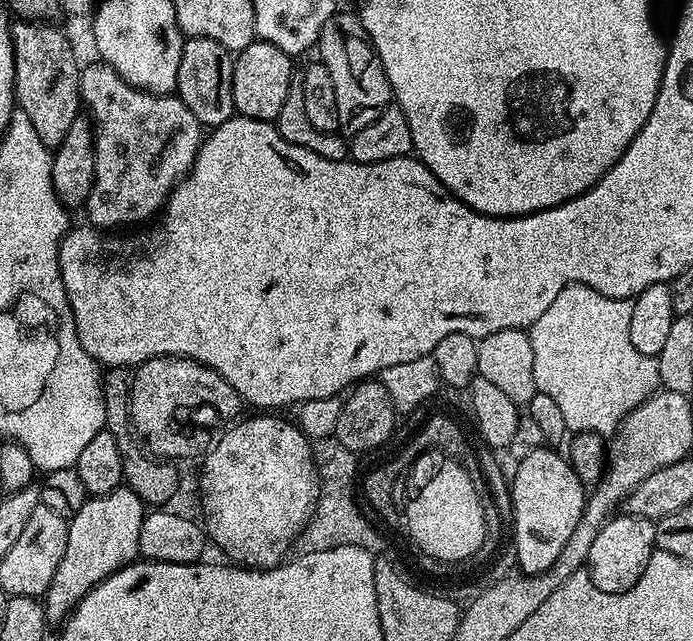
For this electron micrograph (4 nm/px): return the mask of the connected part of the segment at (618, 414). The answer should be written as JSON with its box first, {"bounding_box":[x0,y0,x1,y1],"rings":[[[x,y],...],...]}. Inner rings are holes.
{"bounding_box":[527,284,661,438],"rings":[[[568,284],[546,306],[542,318],[527,329],[530,346],[534,348],[534,382],[536,391],[558,402],[569,433],[596,432],[608,438],[634,409],[648,400],[661,387],[657,357],[638,354],[630,342],[632,300],[606,298],[585,284]]]}

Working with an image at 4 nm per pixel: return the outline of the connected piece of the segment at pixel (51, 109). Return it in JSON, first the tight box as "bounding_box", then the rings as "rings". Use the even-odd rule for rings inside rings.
{"bounding_box":[11,20,81,150],"rings":[[[20,20],[11,25],[14,50],[15,103],[19,111],[30,118],[38,138],[50,150],[56,149],[66,138],[70,126],[81,115],[80,69],[72,44],[56,29],[52,22]]]}

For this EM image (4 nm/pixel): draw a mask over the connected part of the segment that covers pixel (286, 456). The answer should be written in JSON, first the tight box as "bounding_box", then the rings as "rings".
{"bounding_box":[200,414,316,568],"rings":[[[252,414],[249,420],[241,419],[233,423],[224,437],[217,439],[208,448],[203,457],[204,469],[200,472],[200,504],[204,507],[203,527],[209,541],[217,543],[224,551],[229,561],[246,568],[274,568],[289,555],[288,547],[293,547],[299,533],[303,530],[305,519],[308,517],[308,508],[312,508],[314,497],[316,497],[316,472],[312,472],[312,456],[308,456],[312,449],[311,440],[300,440],[300,432],[291,419],[283,420],[280,414]]]}

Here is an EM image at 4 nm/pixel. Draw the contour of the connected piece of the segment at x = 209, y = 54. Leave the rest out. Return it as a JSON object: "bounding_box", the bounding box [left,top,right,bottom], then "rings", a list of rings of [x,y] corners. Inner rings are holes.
{"bounding_box":[175,36,234,130],"rings":[[[201,36],[187,37],[182,46],[182,62],[178,62],[178,82],[175,95],[198,118],[198,122],[208,130],[217,128],[222,122],[232,119],[234,106],[234,56],[222,42]]]}

